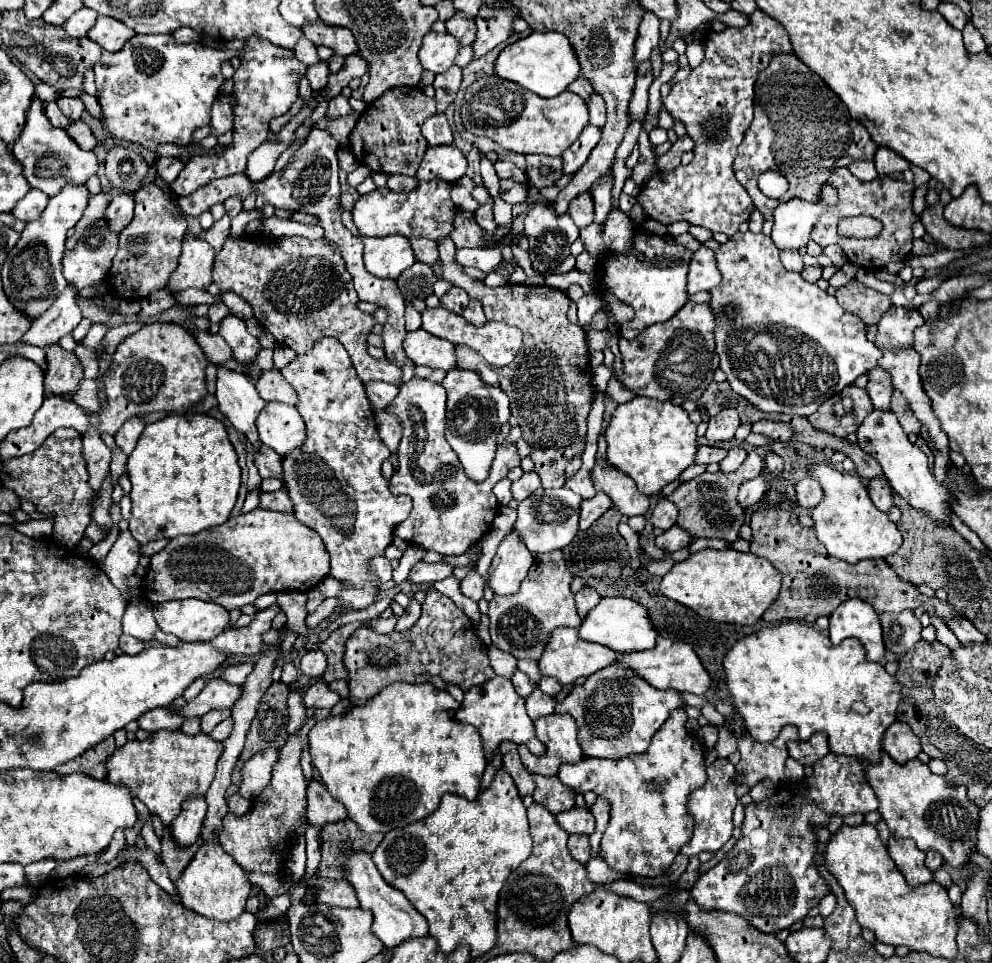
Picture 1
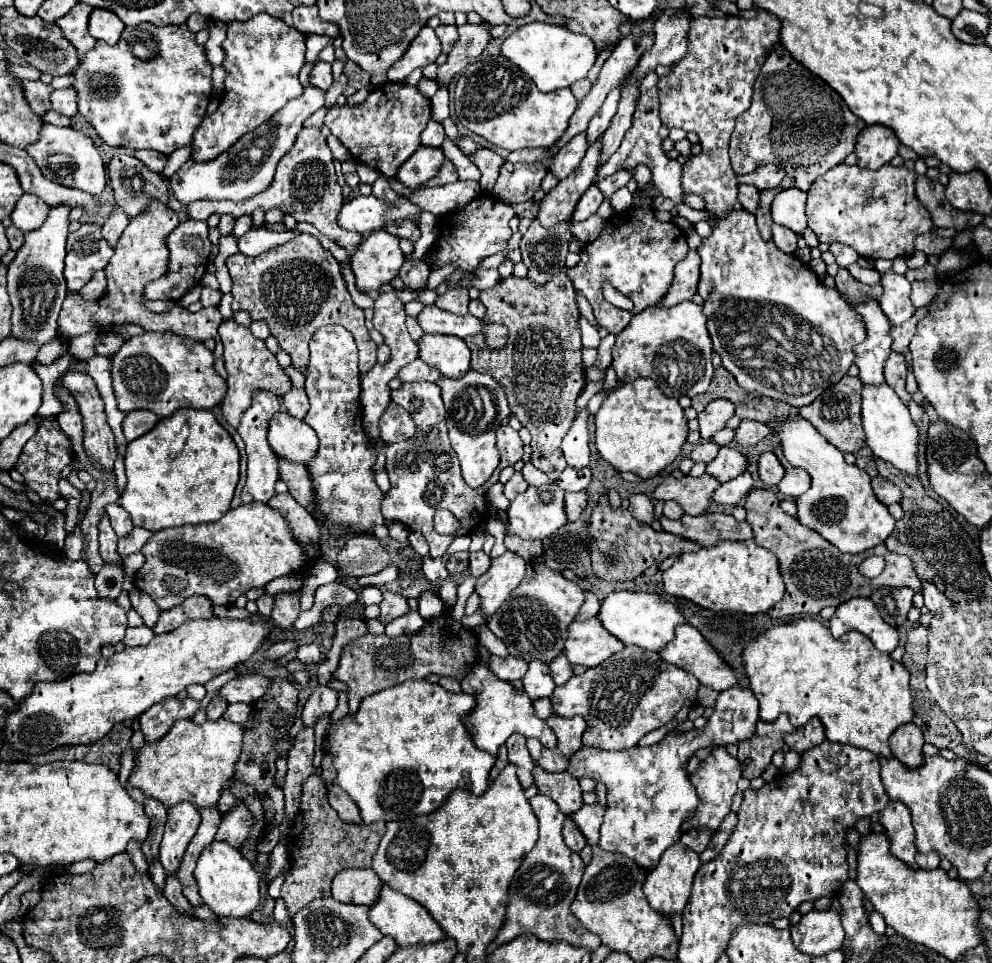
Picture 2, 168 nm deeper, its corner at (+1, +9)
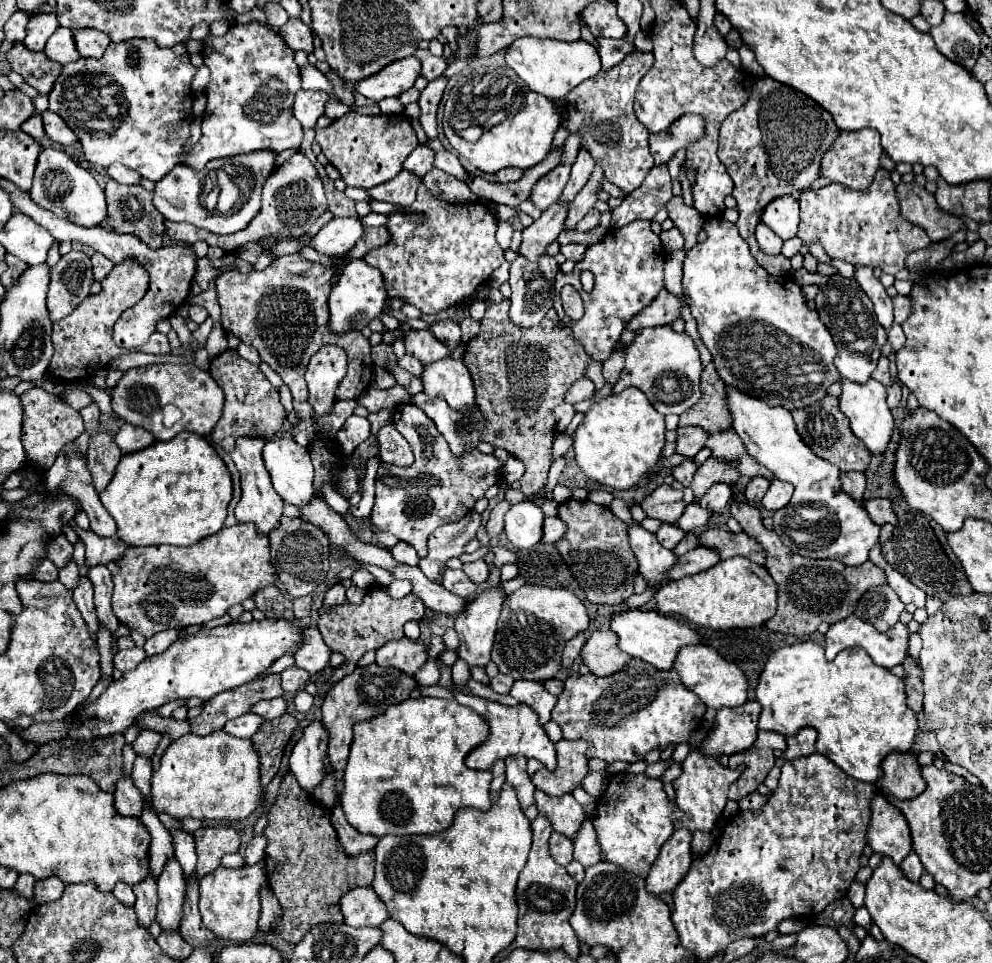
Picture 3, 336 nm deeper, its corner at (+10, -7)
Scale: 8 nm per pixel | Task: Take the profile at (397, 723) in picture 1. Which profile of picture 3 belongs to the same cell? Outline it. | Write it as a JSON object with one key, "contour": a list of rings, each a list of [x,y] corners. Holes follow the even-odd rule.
{"contour":[[[425,696],[409,698],[401,704],[389,706],[385,714],[369,722],[357,722],[353,732],[355,738],[345,768],[341,808],[347,822],[361,834],[373,834],[377,838],[387,834],[435,834],[453,824],[453,816],[461,806],[477,810],[491,808],[491,772],[471,770],[465,766],[465,756],[489,738],[489,724],[483,716],[467,706],[461,706],[457,700]]]}

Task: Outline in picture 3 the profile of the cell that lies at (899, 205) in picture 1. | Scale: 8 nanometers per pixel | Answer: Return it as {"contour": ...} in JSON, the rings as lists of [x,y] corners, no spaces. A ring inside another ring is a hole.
{"contour":[[[879,168],[875,174],[873,184],[867,190],[851,190],[841,184],[829,184],[821,190],[807,190],[799,196],[801,204],[801,224],[797,236],[805,242],[811,244],[819,240],[823,244],[823,250],[829,254],[829,258],[841,258],[849,264],[865,264],[871,268],[881,268],[885,274],[897,274],[903,270],[905,258],[921,248],[927,248],[931,244],[929,236],[925,234],[923,228],[907,222],[899,214],[899,200],[895,196],[895,184],[891,182],[891,172]]]}

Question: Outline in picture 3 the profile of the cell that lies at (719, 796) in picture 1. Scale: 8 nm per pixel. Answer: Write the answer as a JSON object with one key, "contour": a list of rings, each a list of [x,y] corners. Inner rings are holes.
{"contour":[[[691,750],[687,754],[687,758],[683,760],[681,764],[683,772],[679,778],[673,780],[673,788],[675,788],[675,794],[677,794],[677,806],[685,812],[685,816],[677,822],[679,828],[689,828],[691,832],[711,832],[715,820],[721,816],[725,804],[727,804],[727,792],[729,792],[729,786],[741,776],[743,772],[743,766],[731,770],[731,768],[725,768],[721,766],[721,762],[713,756],[705,756],[701,750]]]}

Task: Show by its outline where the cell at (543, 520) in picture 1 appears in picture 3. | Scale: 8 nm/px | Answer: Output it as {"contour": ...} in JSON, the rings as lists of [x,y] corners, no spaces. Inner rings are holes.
{"contour":[[[523,500],[505,514],[505,536],[519,550],[533,548],[543,536],[543,512],[529,500]]]}

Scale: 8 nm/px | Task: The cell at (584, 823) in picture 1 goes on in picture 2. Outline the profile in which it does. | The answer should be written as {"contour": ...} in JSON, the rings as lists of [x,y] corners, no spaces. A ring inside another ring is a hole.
{"contour":[[[582,804],[580,810],[572,812],[570,818],[576,822],[576,826],[584,832],[586,840],[590,846],[594,846],[598,842],[598,830],[604,818],[604,808],[600,804]]]}

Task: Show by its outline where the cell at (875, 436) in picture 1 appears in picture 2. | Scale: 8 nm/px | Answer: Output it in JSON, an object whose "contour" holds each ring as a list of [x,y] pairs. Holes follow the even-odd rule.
{"contour":[[[888,384],[864,386],[862,390],[862,426],[866,432],[866,446],[874,456],[890,462],[898,472],[918,478],[918,428],[910,418],[908,406],[902,404]]]}

